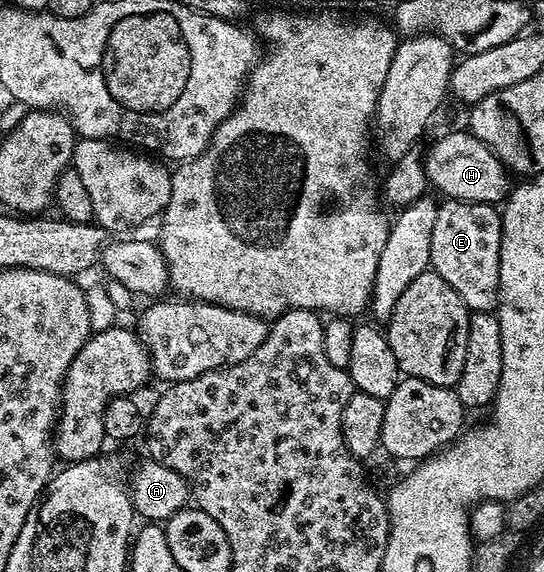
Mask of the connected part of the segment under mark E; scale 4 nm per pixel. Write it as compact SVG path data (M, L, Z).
M445 200L440 205L438 219L434 219L434 239L430 239L431 268L468 304L469 310L491 313L500 304L500 244L502 243L502 213L496 205L469 201Z

